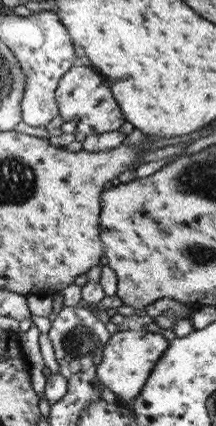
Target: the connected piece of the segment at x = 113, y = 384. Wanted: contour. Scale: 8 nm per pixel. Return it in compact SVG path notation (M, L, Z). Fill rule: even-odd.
M124 326L121 330L111 334L99 353L96 363L96 375L104 387L109 388L119 400L127 401L136 398L145 384L153 365L169 346L168 340L161 334L154 334L145 330L132 332Z

